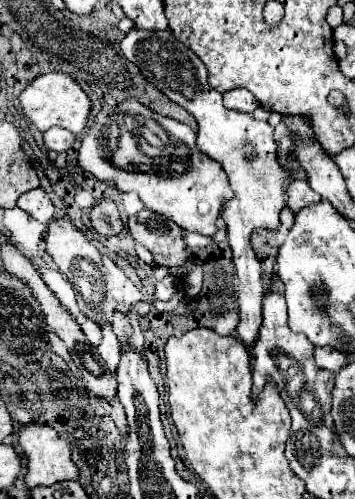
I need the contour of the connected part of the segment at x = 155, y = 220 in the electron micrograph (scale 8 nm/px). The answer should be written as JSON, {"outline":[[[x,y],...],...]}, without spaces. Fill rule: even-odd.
{"outline":[[[142,209],[128,219],[128,231],[136,243],[144,245],[152,253],[154,263],[164,267],[186,265],[188,257],[184,251],[186,245],[182,241],[182,231],[170,219]]]}

